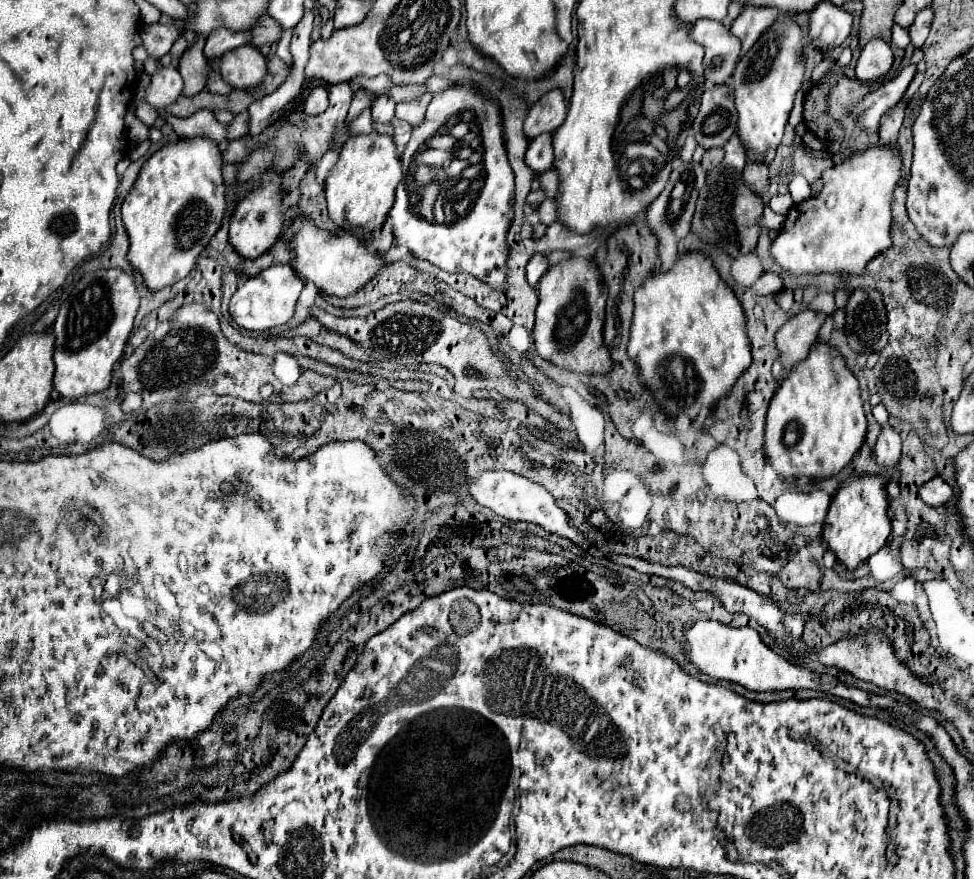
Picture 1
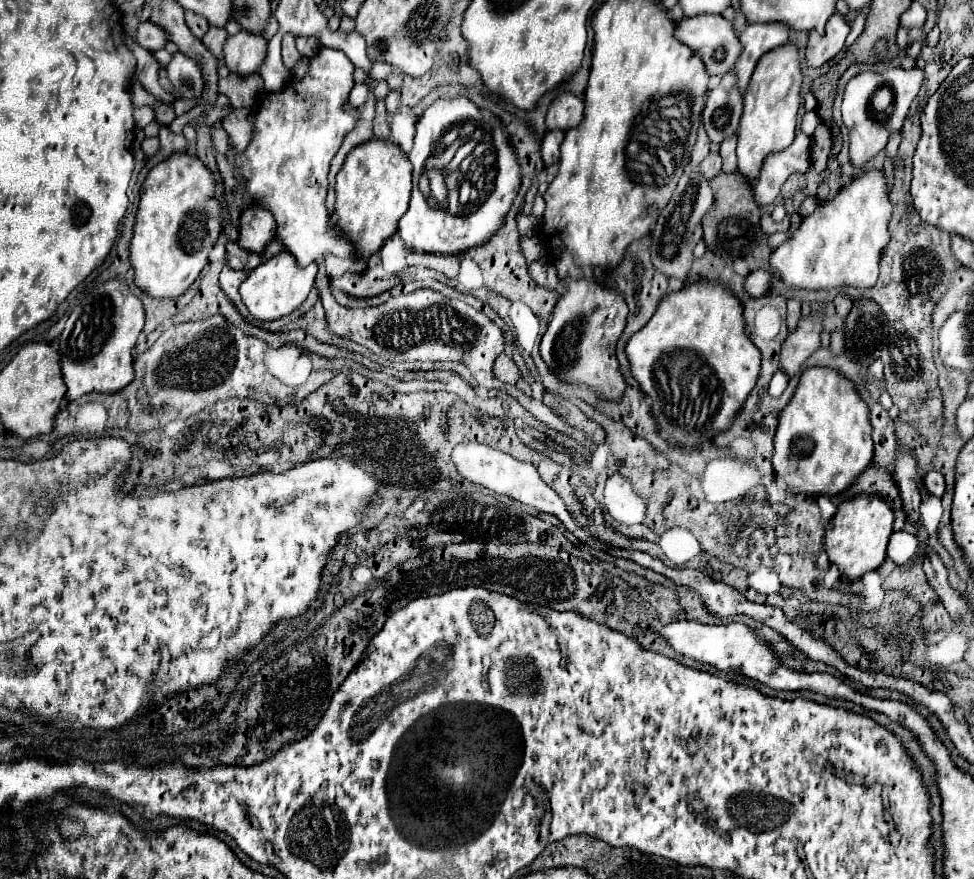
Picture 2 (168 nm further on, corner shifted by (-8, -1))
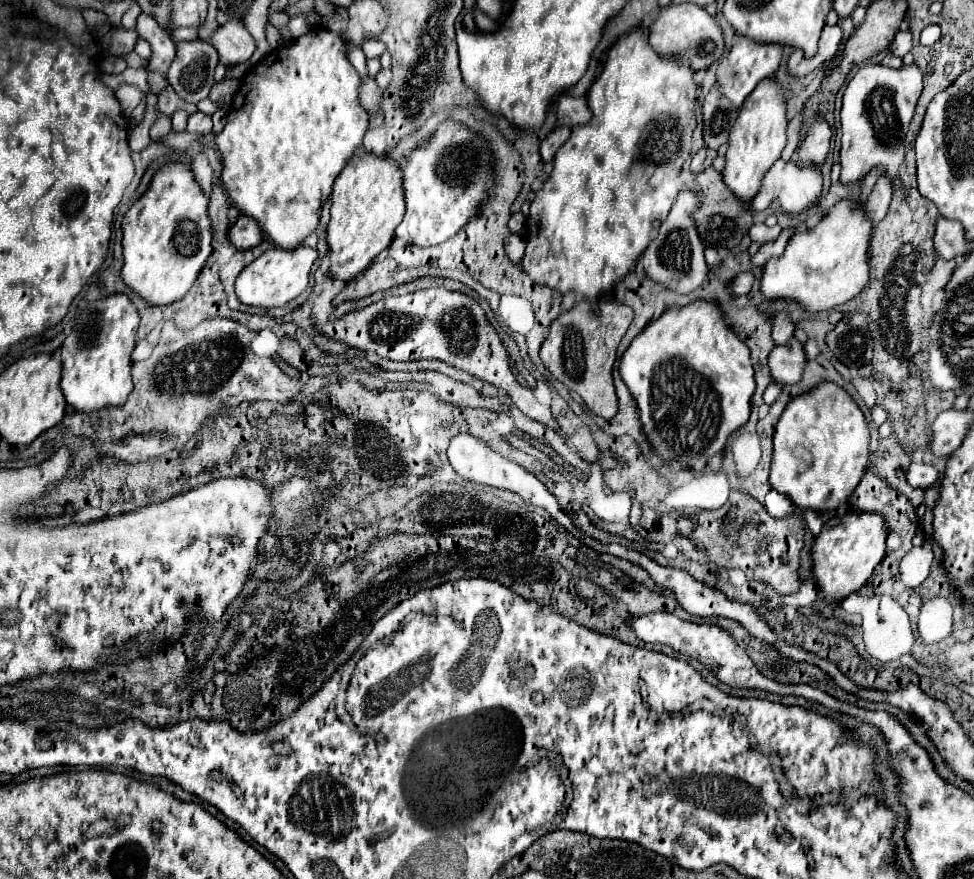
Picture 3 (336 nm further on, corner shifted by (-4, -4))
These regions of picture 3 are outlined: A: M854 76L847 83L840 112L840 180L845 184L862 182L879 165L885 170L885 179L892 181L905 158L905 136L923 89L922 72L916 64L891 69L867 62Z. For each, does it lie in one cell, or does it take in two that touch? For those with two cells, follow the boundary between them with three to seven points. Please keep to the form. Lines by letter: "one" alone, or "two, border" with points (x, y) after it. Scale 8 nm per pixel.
A: one

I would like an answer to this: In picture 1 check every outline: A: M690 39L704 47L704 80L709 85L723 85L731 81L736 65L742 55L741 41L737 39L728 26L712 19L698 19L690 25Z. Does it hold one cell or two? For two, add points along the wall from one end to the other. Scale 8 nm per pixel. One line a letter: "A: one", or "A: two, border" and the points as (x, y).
A: one

